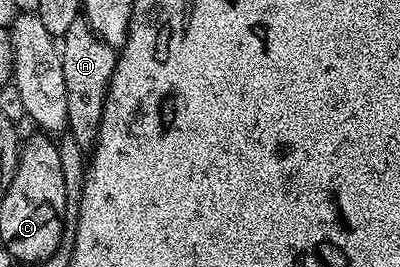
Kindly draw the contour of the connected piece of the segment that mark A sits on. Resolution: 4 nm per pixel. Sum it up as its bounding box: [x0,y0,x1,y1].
[59,17,117,149]

